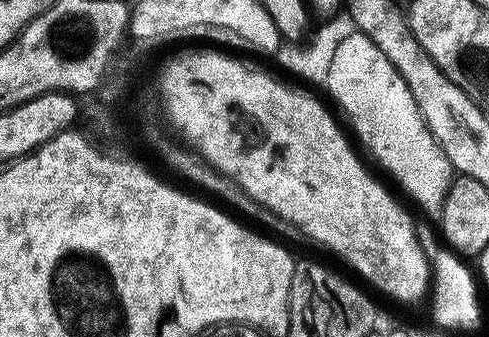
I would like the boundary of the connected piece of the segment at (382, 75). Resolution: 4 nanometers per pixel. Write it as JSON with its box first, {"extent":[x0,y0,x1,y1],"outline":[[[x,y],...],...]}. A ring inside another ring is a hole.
{"extent":[326,34,454,216],"outline":[[[351,34],[331,48],[326,87],[348,114],[357,137],[368,146],[369,153],[400,182],[401,189],[425,211],[425,216],[435,216],[444,210],[454,178],[450,161],[436,144],[418,105],[414,105],[414,97],[410,97],[410,89],[406,89],[406,81],[390,65],[386,53],[370,37]]]}

